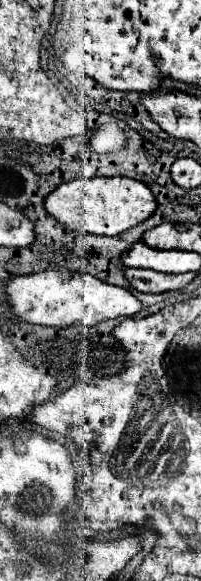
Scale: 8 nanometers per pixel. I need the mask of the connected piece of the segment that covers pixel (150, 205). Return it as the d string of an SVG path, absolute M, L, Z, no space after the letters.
M95 176L95 178L77 178L67 184L57 186L45 198L45 210L61 222L65 228L75 232L91 232L99 236L117 236L135 224L153 216L157 202L147 184L123 178L123 176Z

